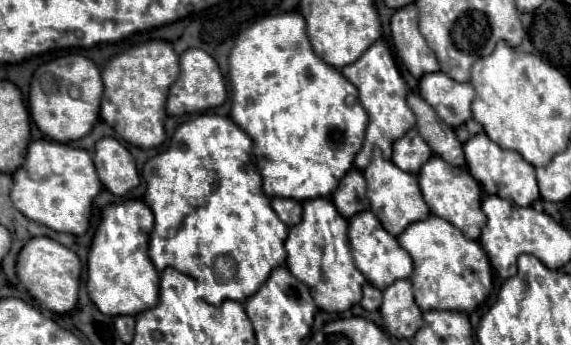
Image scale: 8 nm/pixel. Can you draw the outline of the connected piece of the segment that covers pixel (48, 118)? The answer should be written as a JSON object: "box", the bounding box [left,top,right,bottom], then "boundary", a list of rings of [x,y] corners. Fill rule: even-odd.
{"box":[29,53,103,143],"boundary":[[[77,53],[63,55],[51,63],[41,65],[31,79],[29,113],[32,121],[49,139],[67,143],[85,137],[99,119],[99,103],[103,95],[103,81],[99,67]]]}

